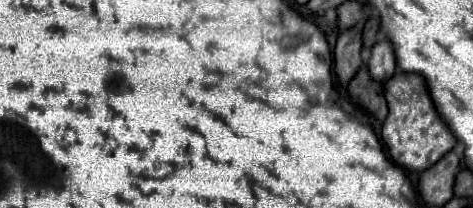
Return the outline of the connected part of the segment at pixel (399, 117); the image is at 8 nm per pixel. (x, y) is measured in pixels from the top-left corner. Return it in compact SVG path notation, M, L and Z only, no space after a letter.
M397 71L393 79L385 83L385 99L389 115L383 123L381 139L387 147L389 157L399 167L405 167L409 171L425 171L453 149L457 141L437 115L425 87L425 79L421 75Z

